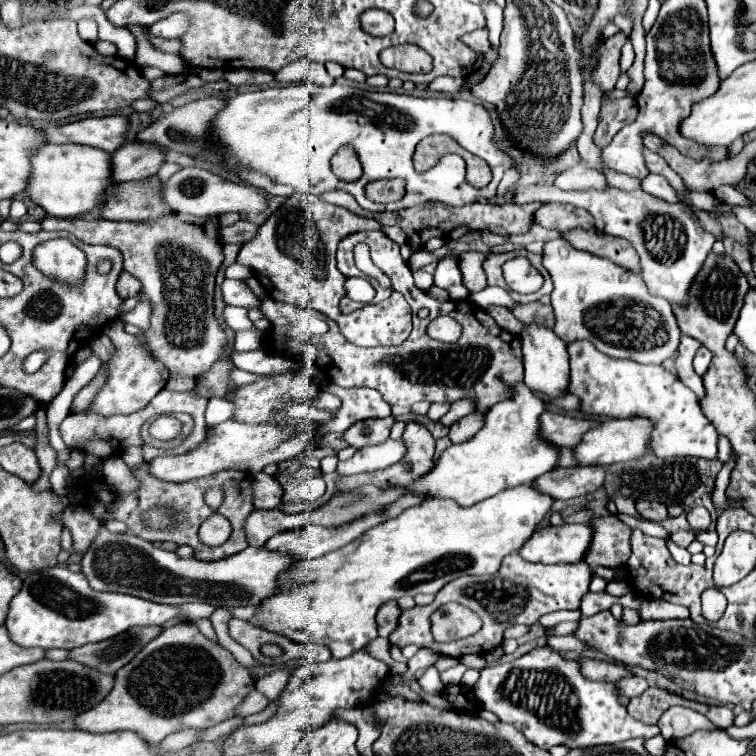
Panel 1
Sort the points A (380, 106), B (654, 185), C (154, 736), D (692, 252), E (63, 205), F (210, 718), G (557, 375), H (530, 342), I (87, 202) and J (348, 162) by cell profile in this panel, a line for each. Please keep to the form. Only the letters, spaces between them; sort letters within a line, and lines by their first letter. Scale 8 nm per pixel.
A
B
C F
D
E I
G H
J

